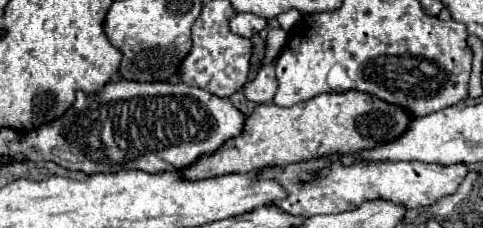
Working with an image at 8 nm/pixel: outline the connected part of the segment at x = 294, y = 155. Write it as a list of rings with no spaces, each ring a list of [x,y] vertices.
[[[355,90],[343,94],[321,94],[291,108],[283,108],[273,102],[259,104],[245,120],[241,136],[229,138],[217,152],[201,156],[189,168],[181,170],[181,178],[205,180],[221,174],[249,172],[267,164],[287,166],[329,154],[345,154],[373,148],[401,136],[409,120],[411,118],[409,114],[405,114],[405,110],[397,110],[397,106],[389,106],[387,102],[369,98],[369,94],[361,94]]]

